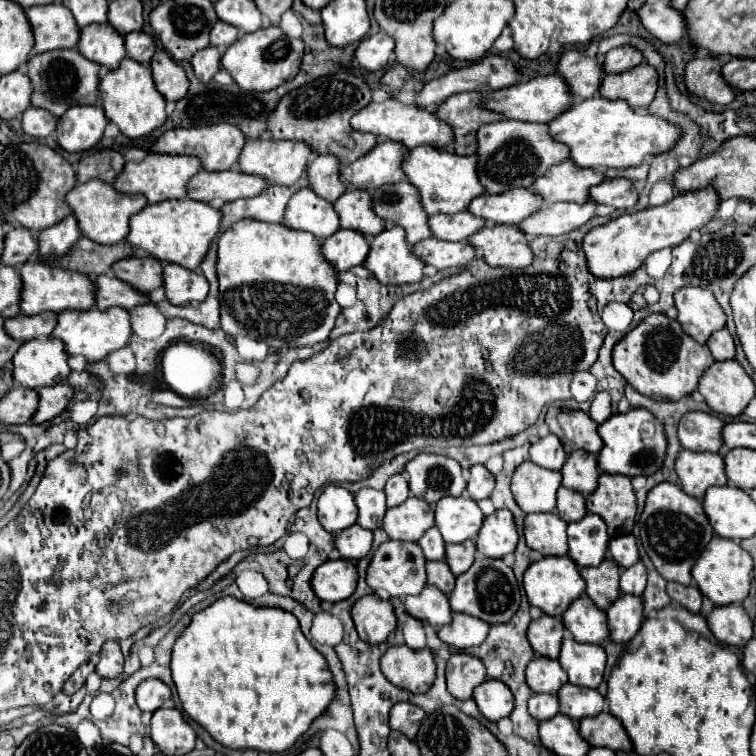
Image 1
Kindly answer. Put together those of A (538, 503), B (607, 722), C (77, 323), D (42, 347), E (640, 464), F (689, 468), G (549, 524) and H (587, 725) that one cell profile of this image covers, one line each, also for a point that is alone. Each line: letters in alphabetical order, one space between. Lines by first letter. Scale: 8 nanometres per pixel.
A
B H
C
D
E
F
G

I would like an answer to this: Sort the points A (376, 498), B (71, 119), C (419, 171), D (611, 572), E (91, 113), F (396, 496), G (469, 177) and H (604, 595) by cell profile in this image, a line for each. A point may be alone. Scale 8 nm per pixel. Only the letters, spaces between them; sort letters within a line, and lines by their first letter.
A
B E
C G
D H
F

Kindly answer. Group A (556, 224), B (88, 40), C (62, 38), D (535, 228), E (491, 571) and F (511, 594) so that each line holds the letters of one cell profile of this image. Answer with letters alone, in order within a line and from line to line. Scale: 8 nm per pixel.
A D
B
C
E F

